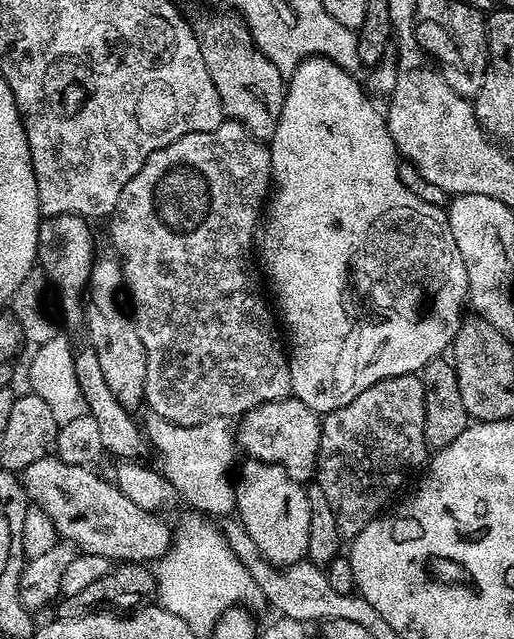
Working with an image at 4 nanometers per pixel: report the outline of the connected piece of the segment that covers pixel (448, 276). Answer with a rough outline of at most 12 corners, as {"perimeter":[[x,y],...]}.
{"perimeter":[[290,70],[253,242],[320,415],[451,348],[446,212],[384,110]]}

